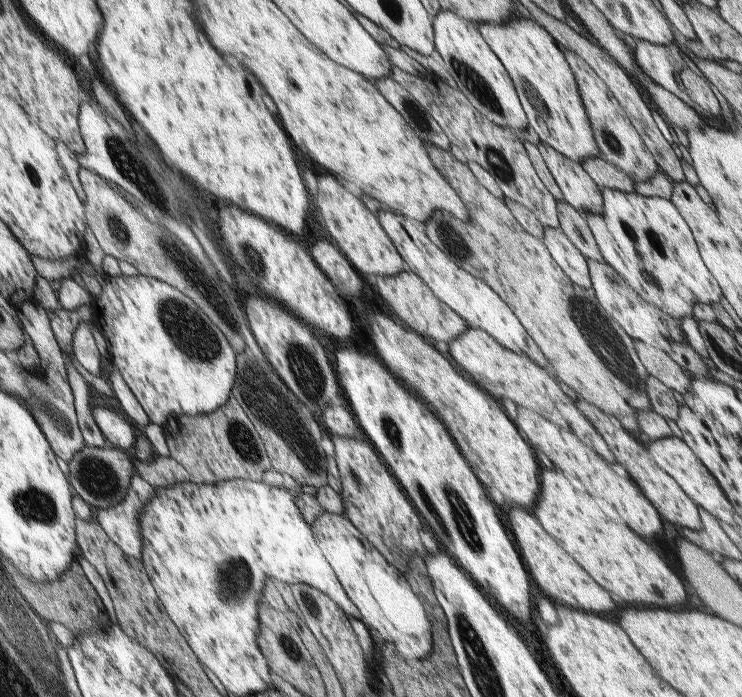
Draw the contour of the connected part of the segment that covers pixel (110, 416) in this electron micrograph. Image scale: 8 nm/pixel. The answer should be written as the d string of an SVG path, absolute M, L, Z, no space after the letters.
M95 408L93 418L101 430L101 434L113 444L113 448L121 448L129 454L133 454L135 448L135 436L133 436L133 426L117 412L109 408Z

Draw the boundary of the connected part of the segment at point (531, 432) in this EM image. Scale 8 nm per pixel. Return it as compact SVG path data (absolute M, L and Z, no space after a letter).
M517 406L517 416L513 422L519 432L523 434L525 442L537 450L539 454L543 452L549 462L555 466L555 470L559 470L565 476L575 476L581 480L581 484L585 484L585 490L593 496L593 498L603 498L605 502L609 502L617 514L621 516L621 520L639 536L643 538L651 538L653 534L661 534L661 516L659 512L653 508L653 504L641 494L641 488L629 478L621 478L617 476L611 468L609 462L605 462L593 448L589 448L587 444L583 444L573 432L567 432L563 428L559 428L557 424L553 424L551 420L547 420L545 416L533 412L531 408L525 406Z

